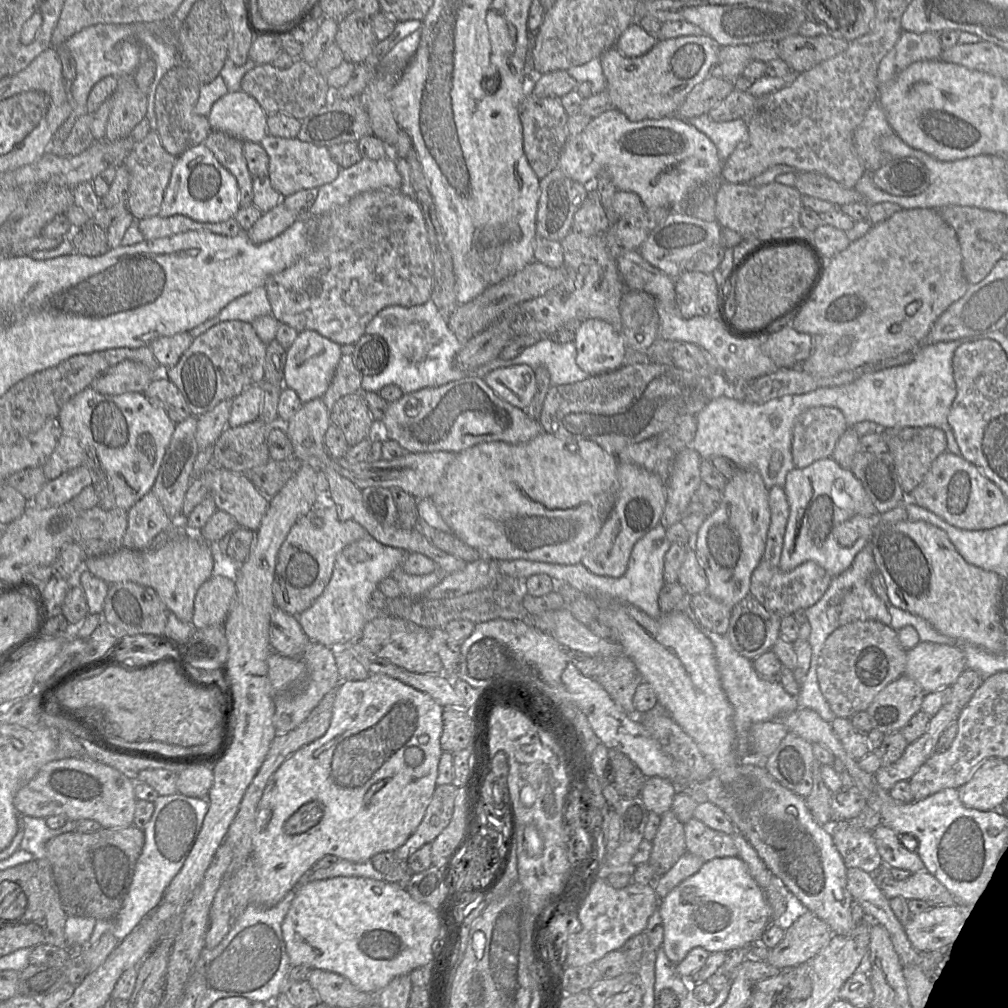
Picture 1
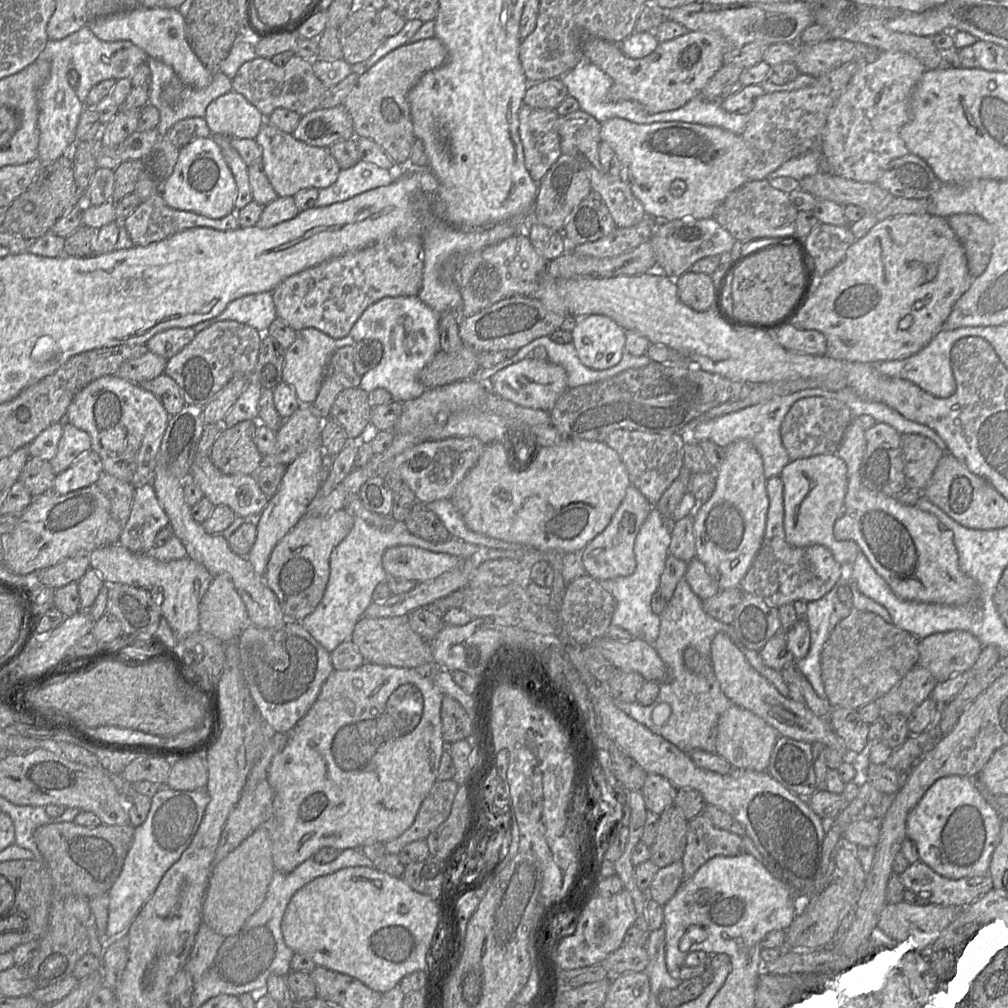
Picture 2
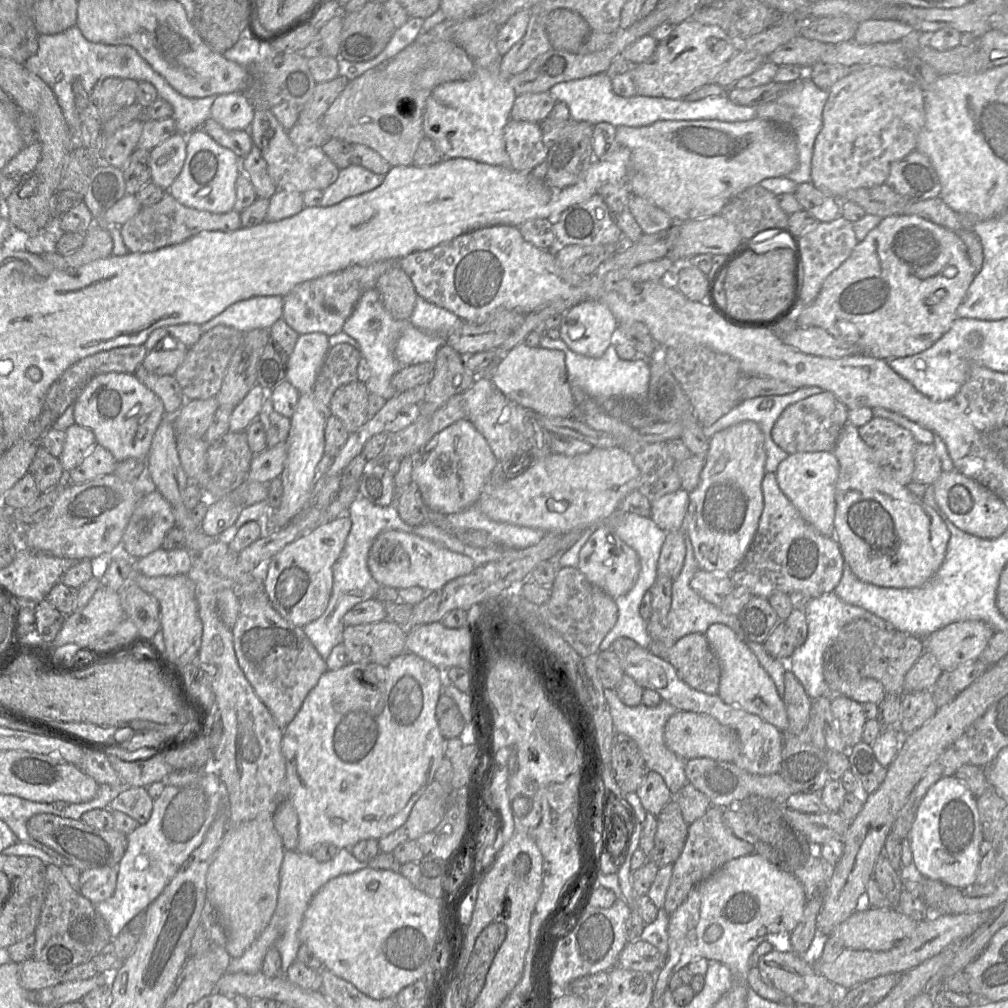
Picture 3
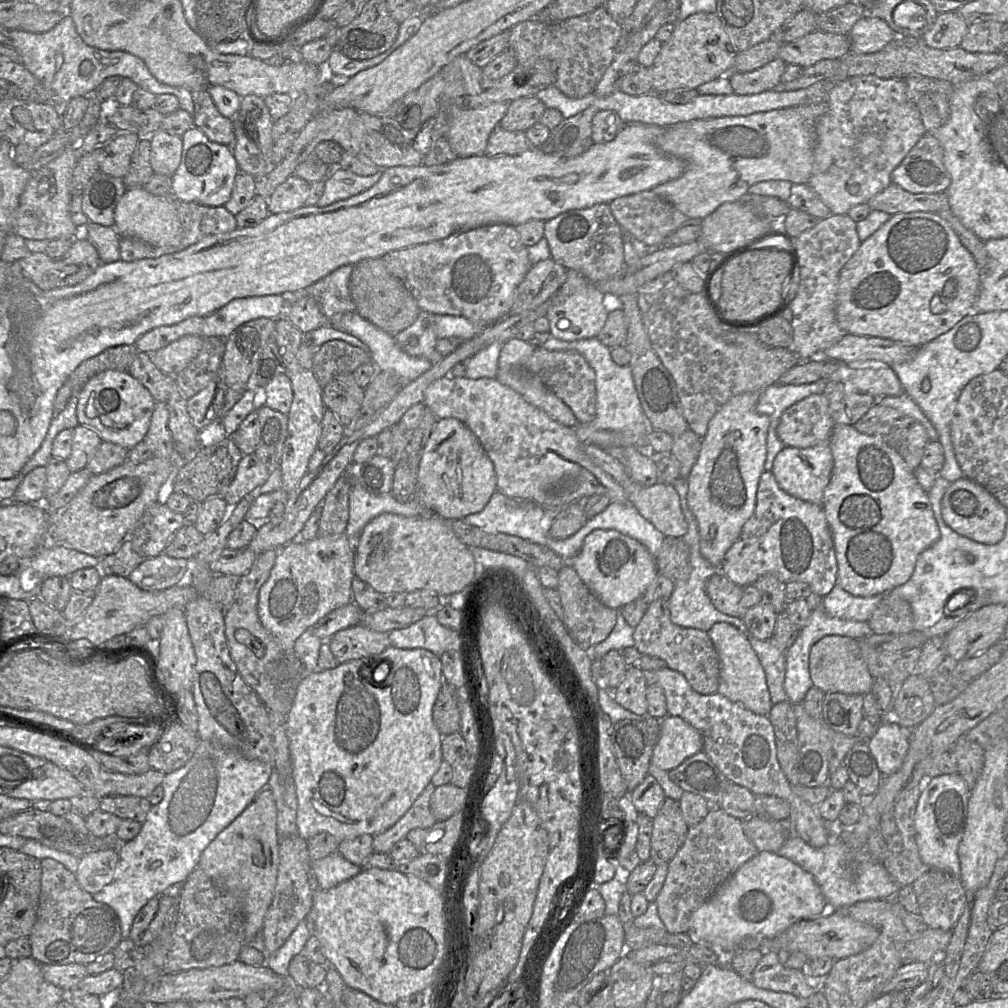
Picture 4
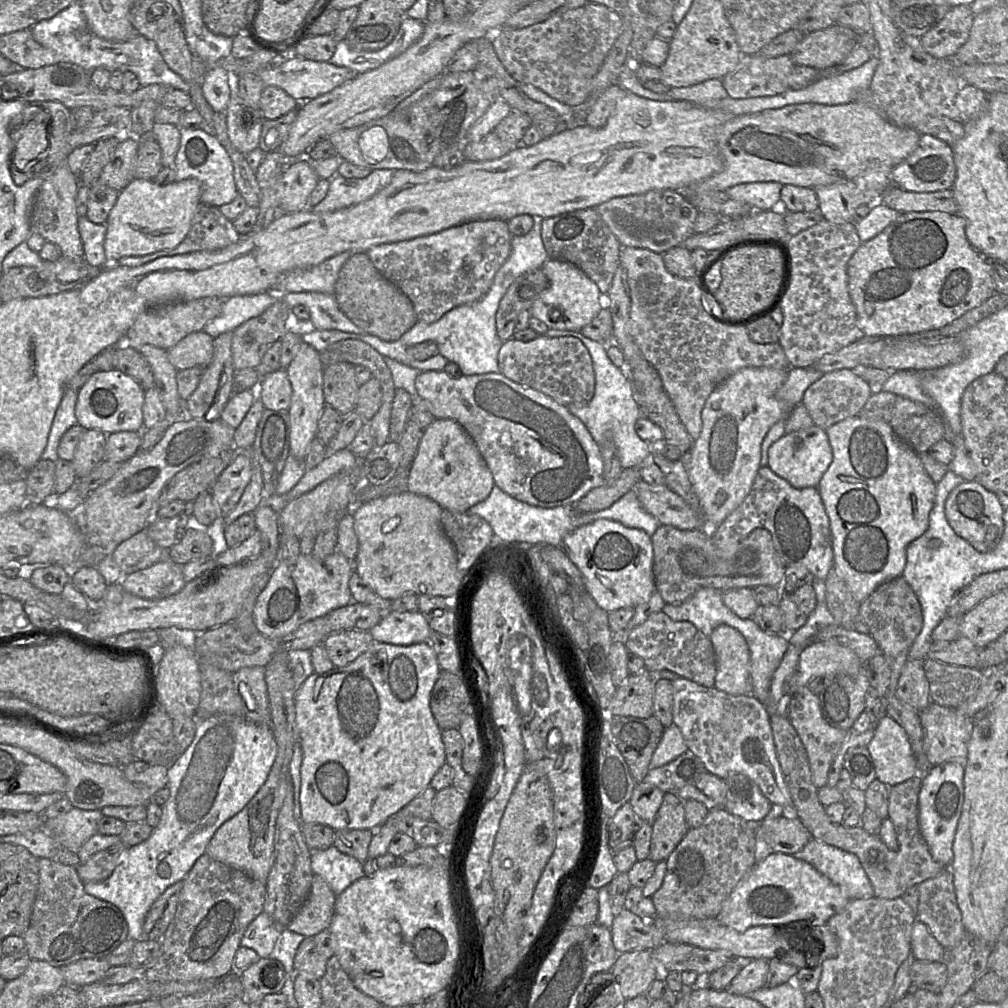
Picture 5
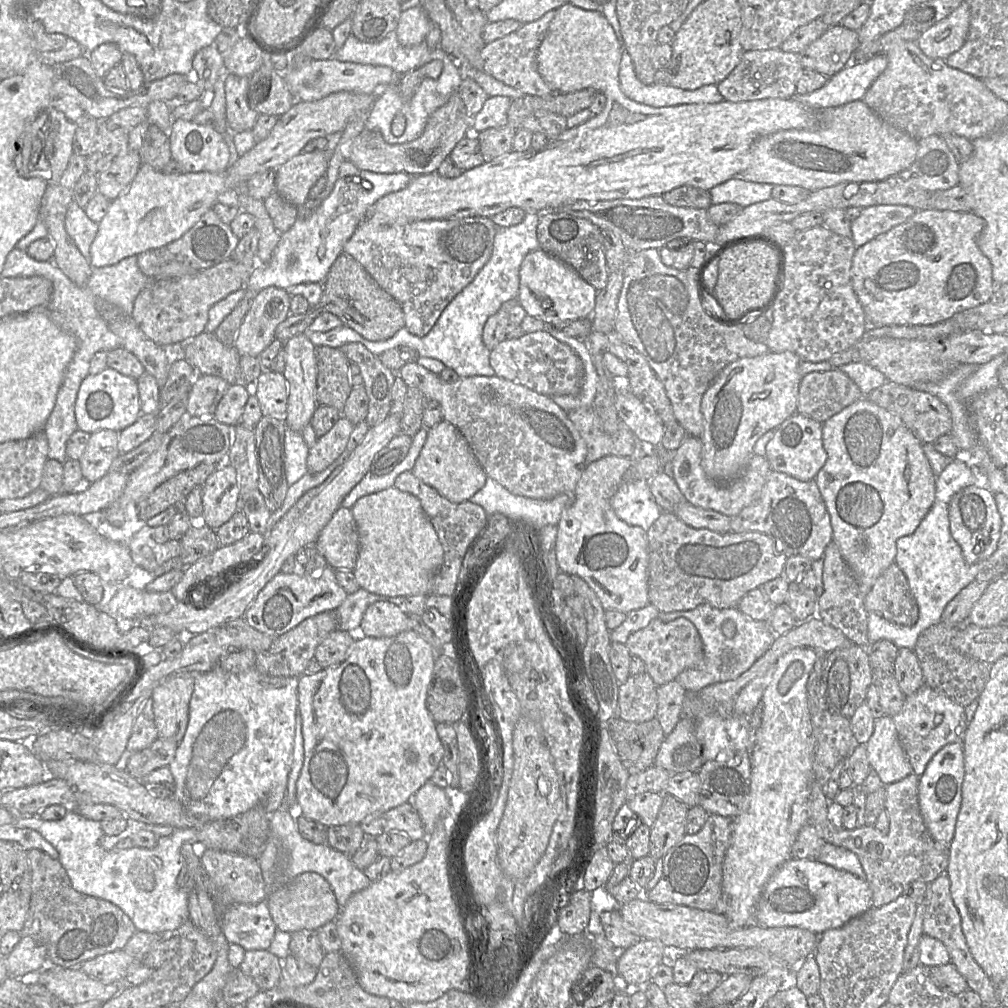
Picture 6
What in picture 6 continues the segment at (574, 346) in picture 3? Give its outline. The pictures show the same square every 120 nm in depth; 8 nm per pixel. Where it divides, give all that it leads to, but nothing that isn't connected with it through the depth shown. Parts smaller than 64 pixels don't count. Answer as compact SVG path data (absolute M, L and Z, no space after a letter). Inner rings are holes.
M541 248L528 253L521 263L517 300L528 315L547 325L589 318L595 307L597 292L574 268Z

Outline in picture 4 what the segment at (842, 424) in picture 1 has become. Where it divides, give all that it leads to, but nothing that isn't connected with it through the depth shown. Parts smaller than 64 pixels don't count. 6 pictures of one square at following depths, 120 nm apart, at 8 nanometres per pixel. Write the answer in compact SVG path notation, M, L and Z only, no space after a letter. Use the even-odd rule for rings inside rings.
M823 393L812 394L783 412L777 427L777 435L785 446L810 448L829 442L835 425L829 413L828 399Z

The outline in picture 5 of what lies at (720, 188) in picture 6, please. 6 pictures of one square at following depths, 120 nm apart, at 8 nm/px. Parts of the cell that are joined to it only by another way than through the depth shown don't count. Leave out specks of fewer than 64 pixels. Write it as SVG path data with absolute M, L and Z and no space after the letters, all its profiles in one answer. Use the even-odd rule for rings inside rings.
M750 182L729 187L725 193L732 199L745 202L755 210L770 210L780 200L784 185L779 182Z

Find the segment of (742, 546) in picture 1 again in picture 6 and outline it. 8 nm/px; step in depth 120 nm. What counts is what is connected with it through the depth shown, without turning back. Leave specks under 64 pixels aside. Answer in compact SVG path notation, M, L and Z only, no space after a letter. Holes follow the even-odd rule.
M768 352L738 359L715 377L701 401L703 414L701 465L708 478L728 482L746 467L757 440L797 413L801 360L792 352Z

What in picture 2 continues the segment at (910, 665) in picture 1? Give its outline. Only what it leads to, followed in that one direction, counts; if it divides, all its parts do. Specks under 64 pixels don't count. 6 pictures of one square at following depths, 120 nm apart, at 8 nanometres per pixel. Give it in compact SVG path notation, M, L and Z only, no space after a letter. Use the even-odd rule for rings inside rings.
M953 630L936 633L919 641L919 664L943 682L971 670L984 646L973 634Z

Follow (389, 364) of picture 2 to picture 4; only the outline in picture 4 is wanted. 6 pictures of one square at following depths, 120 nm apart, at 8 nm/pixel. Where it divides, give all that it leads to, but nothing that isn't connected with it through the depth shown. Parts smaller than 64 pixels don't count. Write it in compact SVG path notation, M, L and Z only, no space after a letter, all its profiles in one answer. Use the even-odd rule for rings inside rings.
M353 265L341 266L302 291L281 295L290 302L298 296L312 297L318 301L329 320L336 320L344 313L355 311L355 304L350 293L352 271Z

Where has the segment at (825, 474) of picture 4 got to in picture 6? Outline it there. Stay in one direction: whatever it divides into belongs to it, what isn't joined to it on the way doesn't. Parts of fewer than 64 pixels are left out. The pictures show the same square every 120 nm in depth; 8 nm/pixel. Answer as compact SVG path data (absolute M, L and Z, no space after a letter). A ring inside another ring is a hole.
M798 412L787 418L766 445L766 458L772 470L792 476L799 481L814 480L825 465L827 453L823 446L822 423Z

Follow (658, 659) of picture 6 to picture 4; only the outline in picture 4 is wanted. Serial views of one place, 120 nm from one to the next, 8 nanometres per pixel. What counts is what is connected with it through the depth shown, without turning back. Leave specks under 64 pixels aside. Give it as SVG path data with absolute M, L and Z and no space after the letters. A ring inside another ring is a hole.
M658 599L648 606L641 621L634 628L634 647L642 655L664 660L668 668L683 674L696 692L703 695L718 692L720 660L711 638L702 630L675 625L671 621L668 600Z

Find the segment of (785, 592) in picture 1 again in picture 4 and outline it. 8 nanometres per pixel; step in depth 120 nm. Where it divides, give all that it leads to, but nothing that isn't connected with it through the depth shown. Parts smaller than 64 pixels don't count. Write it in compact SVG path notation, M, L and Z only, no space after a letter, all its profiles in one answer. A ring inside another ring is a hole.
M764 470L758 484L755 511L742 527L739 538L725 554L720 571L741 587L754 584L764 575L773 575L784 584L792 581L805 582L809 584L813 594L826 596L837 583L838 565L823 507L786 493L778 485L772 471Z

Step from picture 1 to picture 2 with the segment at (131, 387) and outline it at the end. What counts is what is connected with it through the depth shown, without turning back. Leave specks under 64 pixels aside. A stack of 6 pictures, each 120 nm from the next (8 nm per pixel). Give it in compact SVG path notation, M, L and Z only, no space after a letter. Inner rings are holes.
M149 351L138 358L124 362L115 375L130 382L141 384L163 374L167 361Z

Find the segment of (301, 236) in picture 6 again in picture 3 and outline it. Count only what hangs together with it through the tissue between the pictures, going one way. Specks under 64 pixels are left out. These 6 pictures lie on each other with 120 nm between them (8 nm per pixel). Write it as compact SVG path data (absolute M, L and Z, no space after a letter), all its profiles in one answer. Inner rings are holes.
M351 164L340 169L338 178L324 190L320 206L327 207L378 187L386 174L374 173L363 166Z

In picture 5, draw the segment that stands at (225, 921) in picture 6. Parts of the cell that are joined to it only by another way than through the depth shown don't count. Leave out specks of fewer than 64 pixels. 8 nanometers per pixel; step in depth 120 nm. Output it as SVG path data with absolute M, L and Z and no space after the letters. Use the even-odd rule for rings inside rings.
M263 911L247 927L241 939L241 946L253 949L260 958L269 958L281 929Z

